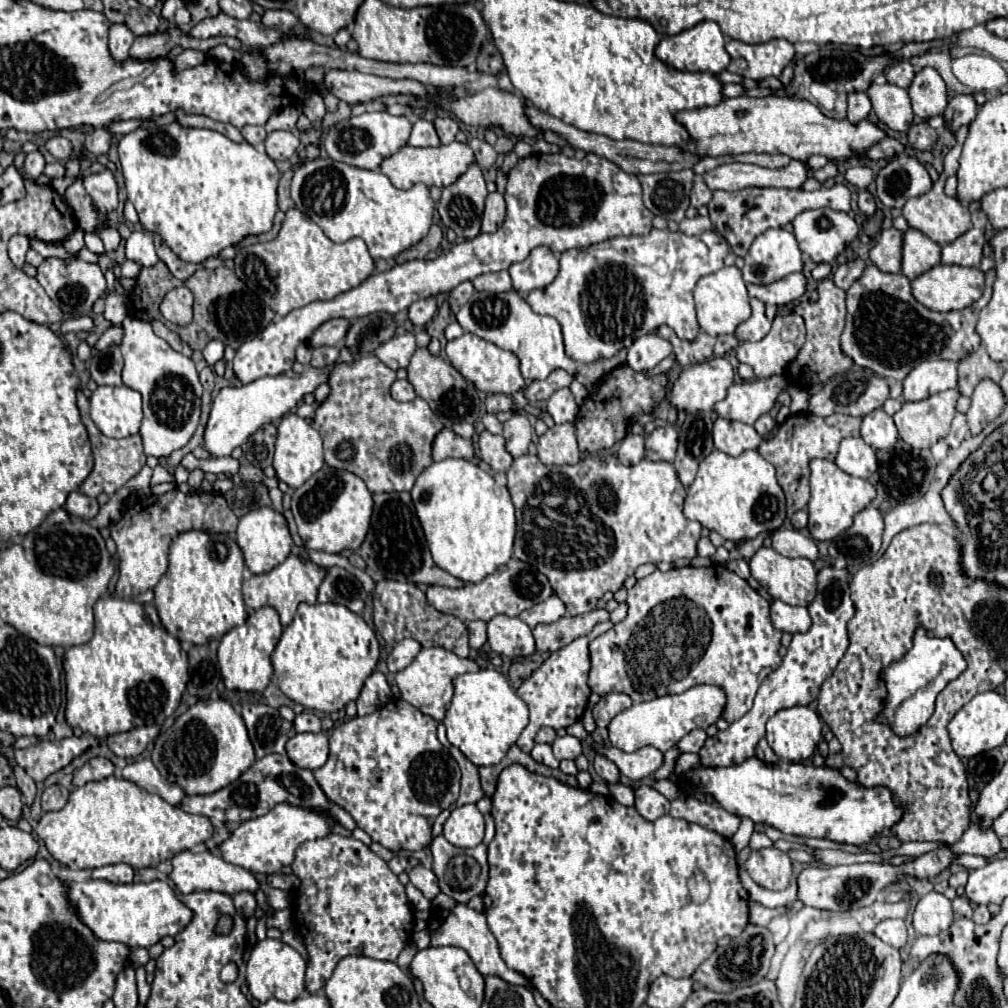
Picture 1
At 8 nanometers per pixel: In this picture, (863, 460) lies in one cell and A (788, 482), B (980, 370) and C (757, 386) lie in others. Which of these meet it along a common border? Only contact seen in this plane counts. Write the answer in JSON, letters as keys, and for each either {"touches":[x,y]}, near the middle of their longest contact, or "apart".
{"A":{"touches":[840,443]},"B":"apart","C":"apart"}

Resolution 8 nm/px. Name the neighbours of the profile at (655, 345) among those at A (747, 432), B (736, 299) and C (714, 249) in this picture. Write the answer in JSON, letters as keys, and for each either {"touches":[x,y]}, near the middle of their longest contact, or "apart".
{"A":"apart","B":"apart","C":{"touches":[641,336]}}

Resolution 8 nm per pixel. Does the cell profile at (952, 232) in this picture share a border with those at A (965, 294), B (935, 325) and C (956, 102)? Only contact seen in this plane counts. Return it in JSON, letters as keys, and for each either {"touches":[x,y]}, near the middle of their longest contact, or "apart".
{"A":"apart","B":"apart","C":{"touches":[960,127]}}

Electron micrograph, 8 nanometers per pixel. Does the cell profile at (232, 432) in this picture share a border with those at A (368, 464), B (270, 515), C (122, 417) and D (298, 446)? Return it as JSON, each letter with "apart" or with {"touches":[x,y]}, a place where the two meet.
{"A":{"touches":[329,374]},"B":"apart","C":"apart","D":{"touches":[286,414]}}

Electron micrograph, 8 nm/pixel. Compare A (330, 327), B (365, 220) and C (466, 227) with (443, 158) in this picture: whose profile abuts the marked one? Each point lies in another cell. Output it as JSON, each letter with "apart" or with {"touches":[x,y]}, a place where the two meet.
{"A":"apart","B":{"touches":[401,188]},"C":{"touches":[459,176]}}

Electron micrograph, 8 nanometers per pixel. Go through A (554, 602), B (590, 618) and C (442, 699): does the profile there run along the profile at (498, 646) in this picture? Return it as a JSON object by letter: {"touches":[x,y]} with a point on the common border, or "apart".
{"A":{"touches":[524,622]},"B":{"touches":[534,640]},"C":"apart"}

